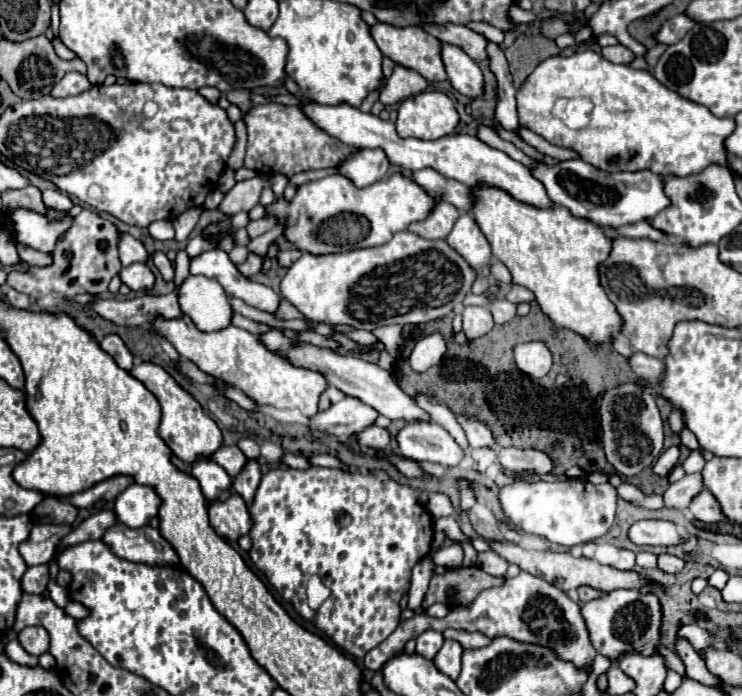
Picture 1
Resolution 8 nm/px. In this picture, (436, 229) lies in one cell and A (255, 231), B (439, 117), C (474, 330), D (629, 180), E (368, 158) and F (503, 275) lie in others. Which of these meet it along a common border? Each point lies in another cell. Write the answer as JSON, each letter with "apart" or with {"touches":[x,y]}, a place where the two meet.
{"A":"apart","B":"apart","C":"apart","D":"apart","E":"apart","F":"apart"}

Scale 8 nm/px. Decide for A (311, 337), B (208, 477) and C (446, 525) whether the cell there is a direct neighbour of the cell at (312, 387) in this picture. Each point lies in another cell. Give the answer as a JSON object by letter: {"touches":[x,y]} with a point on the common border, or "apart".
{"A":"apart","B":"apart","C":"apart"}

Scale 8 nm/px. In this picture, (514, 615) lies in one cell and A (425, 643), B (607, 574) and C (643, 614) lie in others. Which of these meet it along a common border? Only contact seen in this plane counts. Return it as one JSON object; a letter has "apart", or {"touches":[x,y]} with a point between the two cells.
{"A":{"touches":[430,628]},"B":{"touches":[545,580]},"C":{"touches":[587,629]}}

